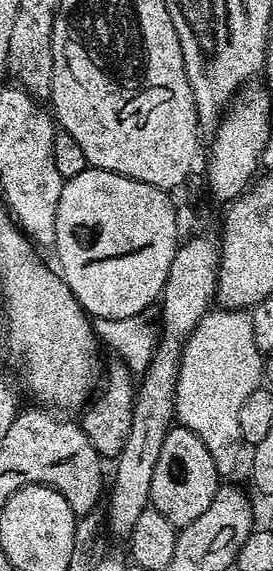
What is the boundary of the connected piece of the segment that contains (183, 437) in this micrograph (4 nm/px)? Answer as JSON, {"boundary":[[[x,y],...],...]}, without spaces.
{"boundary":[[[172,427],[166,434],[166,438],[162,438],[162,450],[158,454],[157,464],[154,465],[154,478],[150,478],[151,507],[156,508],[158,514],[162,514],[162,518],[166,518],[179,530],[190,522],[194,522],[194,518],[198,518],[198,514],[206,514],[206,506],[210,506],[221,483],[220,471],[214,466],[214,458],[210,458],[204,443],[189,428]]]}

